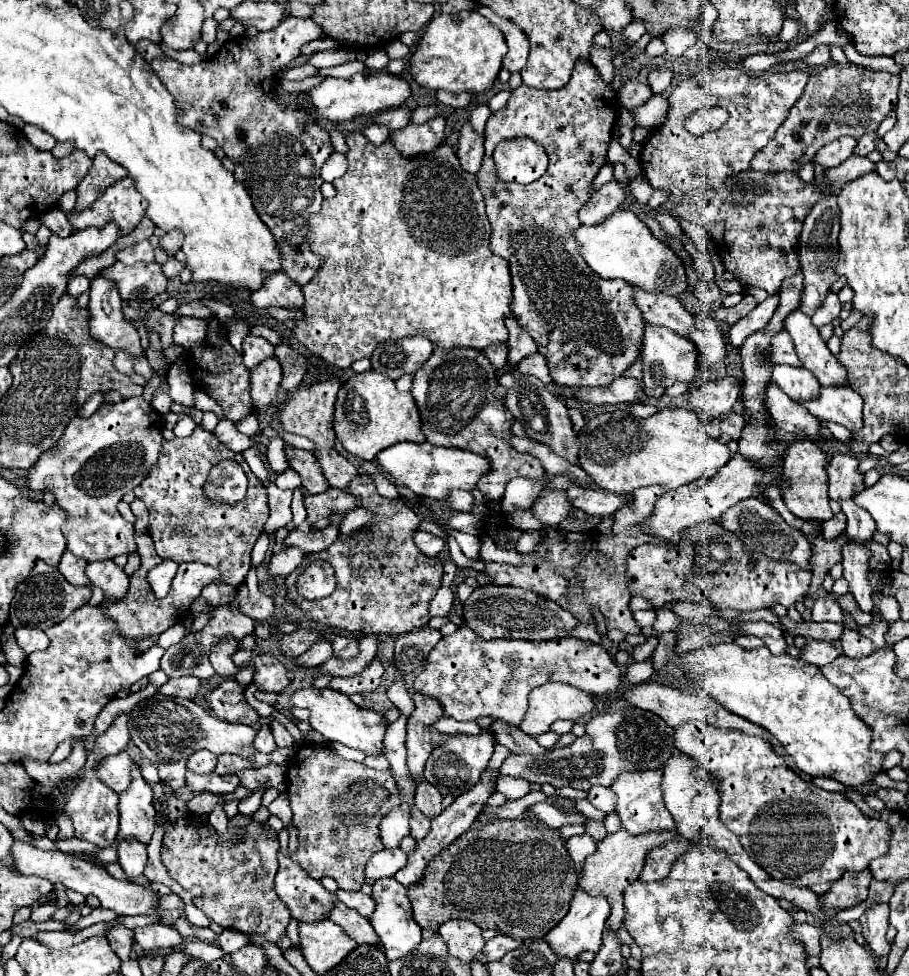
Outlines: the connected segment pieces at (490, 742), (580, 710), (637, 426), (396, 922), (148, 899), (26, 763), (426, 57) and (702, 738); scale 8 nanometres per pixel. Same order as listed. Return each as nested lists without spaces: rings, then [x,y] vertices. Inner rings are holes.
[[[482,730],[476,736],[464,736],[464,734],[450,736],[432,750],[432,754],[426,762],[426,768],[424,768],[424,776],[432,786],[436,786],[440,790],[442,796],[446,796],[446,794],[460,796],[480,780],[482,770],[486,770],[488,760],[494,754],[494,744],[496,744],[494,734],[490,734],[488,730]]]
[[[546,682],[530,692],[528,710],[520,722],[520,730],[528,736],[540,736],[550,730],[556,720],[578,720],[594,708],[592,696],[562,682]]]
[[[666,408],[648,418],[634,418],[628,410],[598,414],[580,430],[582,450],[578,464],[594,478],[600,488],[616,494],[630,494],[640,486],[652,484],[658,484],[664,490],[676,490],[694,480],[710,480],[732,458],[732,454],[726,444],[720,444],[716,438],[710,438],[698,426],[702,426],[702,420],[692,416],[692,410],[686,408]]]
[[[380,878],[372,884],[370,896],[376,902],[376,908],[368,920],[370,920],[372,928],[376,930],[376,934],[380,936],[380,942],[384,946],[384,954],[388,956],[388,960],[402,958],[404,954],[414,950],[414,946],[418,946],[418,942],[422,942],[420,926],[412,918],[412,906],[410,906],[410,898],[406,894],[406,888],[400,882],[396,882],[396,878]]]
[[[14,840],[10,856],[12,856],[12,868],[14,868],[14,872],[18,872],[22,876],[40,876],[40,878],[50,880],[52,884],[64,884],[66,888],[76,890],[82,896],[90,896],[92,894],[92,896],[96,896],[100,900],[102,908],[110,908],[118,916],[160,914],[162,916],[162,924],[168,924],[168,926],[172,926],[174,920],[180,916],[178,912],[166,912],[166,910],[156,908],[158,896],[150,888],[142,888],[142,886],[136,886],[136,884],[130,884],[130,882],[116,880],[104,868],[100,868],[100,866],[96,866],[92,862],[86,862],[82,858],[76,858],[72,854],[64,854],[64,852],[58,852],[58,850],[46,852],[46,850],[34,848],[34,846],[26,844],[26,842]]]
[[[82,742],[74,744],[74,750],[70,754],[68,760],[60,762],[60,764],[52,764],[49,762],[38,762],[37,760],[26,759],[22,762],[24,768],[32,776],[32,778],[48,788],[60,788],[64,782],[68,782],[70,778],[74,778],[78,774],[78,770],[84,766],[86,762],[86,748]]]
[[[476,10],[440,14],[426,26],[420,42],[416,44],[410,56],[410,72],[412,78],[428,90],[464,90],[478,94],[492,88],[506,52],[508,48],[502,32]]]
[[[686,722],[674,730],[674,746],[680,752],[692,754],[706,770],[720,778],[720,820],[740,838],[750,858],[776,880],[806,888],[818,882],[836,882],[848,870],[866,870],[870,860],[884,856],[890,848],[890,826],[886,822],[862,814],[854,802],[838,792],[826,792],[804,782],[790,770],[786,760],[774,752],[772,744],[760,736],[724,730],[708,722]]]

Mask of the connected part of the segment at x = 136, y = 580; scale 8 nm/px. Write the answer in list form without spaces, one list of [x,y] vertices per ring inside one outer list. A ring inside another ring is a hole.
[[[136,534],[136,544],[138,544],[138,552],[142,558],[142,566],[130,576],[130,590],[126,594],[126,598],[122,602],[112,602],[112,604],[102,604],[102,610],[106,610],[108,614],[112,614],[112,618],[118,622],[118,632],[122,636],[128,638],[142,638],[142,642],[136,646],[136,652],[146,652],[150,646],[156,644],[158,636],[168,630],[174,622],[180,620],[180,616],[184,616],[190,608],[190,602],[200,596],[202,588],[208,586],[210,582],[214,582],[218,578],[218,570],[214,570],[211,566],[204,564],[182,564],[180,566],[180,574],[174,578],[174,586],[172,592],[164,598],[164,600],[156,600],[154,592],[150,590],[150,584],[146,582],[146,570],[154,568],[158,562],[162,562],[162,558],[158,558],[152,538],[148,534]]]

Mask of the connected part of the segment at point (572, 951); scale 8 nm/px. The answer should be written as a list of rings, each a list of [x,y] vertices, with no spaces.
[[[576,890],[572,902],[570,902],[570,910],[568,914],[560,920],[560,924],[556,924],[546,936],[544,942],[554,950],[554,954],[558,958],[568,958],[568,960],[578,960],[578,956],[586,950],[590,952],[598,952],[602,946],[602,934],[604,934],[604,926],[606,926],[606,918],[610,914],[610,906],[606,902],[606,898],[592,898],[590,894],[586,894],[584,890]]]

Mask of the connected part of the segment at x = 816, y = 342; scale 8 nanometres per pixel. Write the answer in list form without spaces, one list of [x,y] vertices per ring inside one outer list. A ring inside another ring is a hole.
[[[798,308],[790,314],[790,318],[784,320],[784,328],[792,336],[802,366],[808,368],[822,386],[846,384],[846,370],[838,366],[836,356],[826,348],[826,342],[820,338],[810,316]]]

